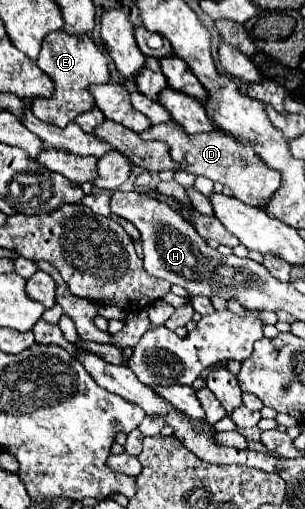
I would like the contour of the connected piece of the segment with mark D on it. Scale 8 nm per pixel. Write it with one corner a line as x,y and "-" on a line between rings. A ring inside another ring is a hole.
174,121
152,125
148,131
140,133
144,141
166,141
170,147
170,157
180,163
182,171
188,171
192,175
204,175
212,181
220,181
222,185
232,189
232,195
252,207
264,207
268,197
280,187
280,173
274,169
268,169
258,155
252,151
252,147
242,145
234,141
228,133
220,133
220,129
214,129
210,133
200,135
188,135
180,125

